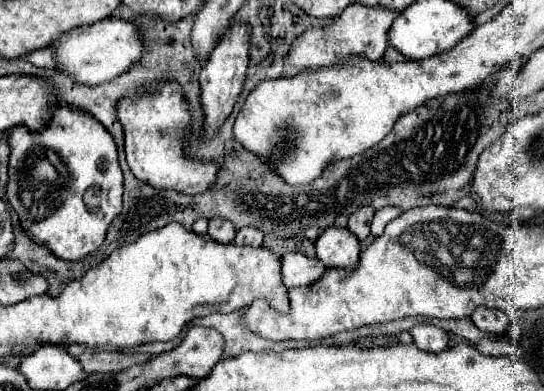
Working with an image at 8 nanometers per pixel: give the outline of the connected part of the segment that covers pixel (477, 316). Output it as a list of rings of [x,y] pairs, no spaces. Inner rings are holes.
[[[475,309],[469,317],[473,321],[473,325],[485,333],[491,333],[491,335],[503,335],[505,329],[507,329],[507,317],[503,311],[499,309]]]

